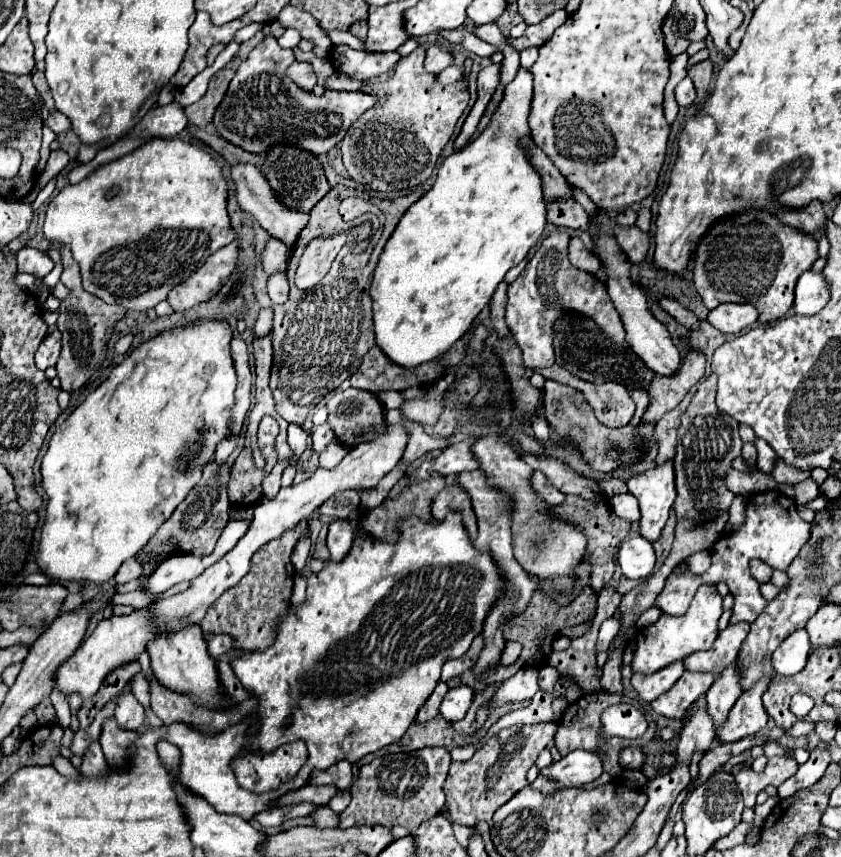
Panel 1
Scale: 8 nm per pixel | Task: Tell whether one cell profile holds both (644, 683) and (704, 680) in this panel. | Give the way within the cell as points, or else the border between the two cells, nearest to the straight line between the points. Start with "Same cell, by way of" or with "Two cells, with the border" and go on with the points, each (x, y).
Two cells, with the border (651, 703), (672, 688), (685, 670)

